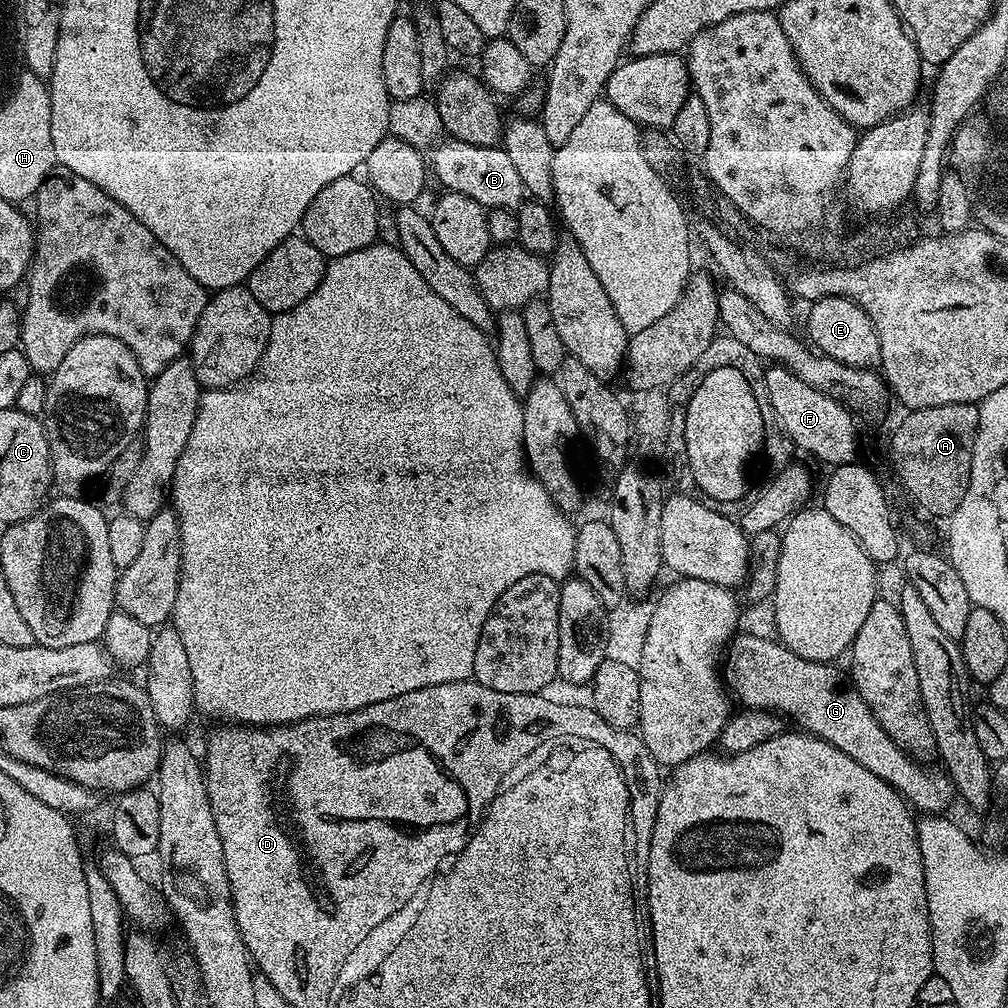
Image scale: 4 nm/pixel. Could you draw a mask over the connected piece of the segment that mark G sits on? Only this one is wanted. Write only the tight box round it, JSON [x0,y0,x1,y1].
[722,633,954,813]

